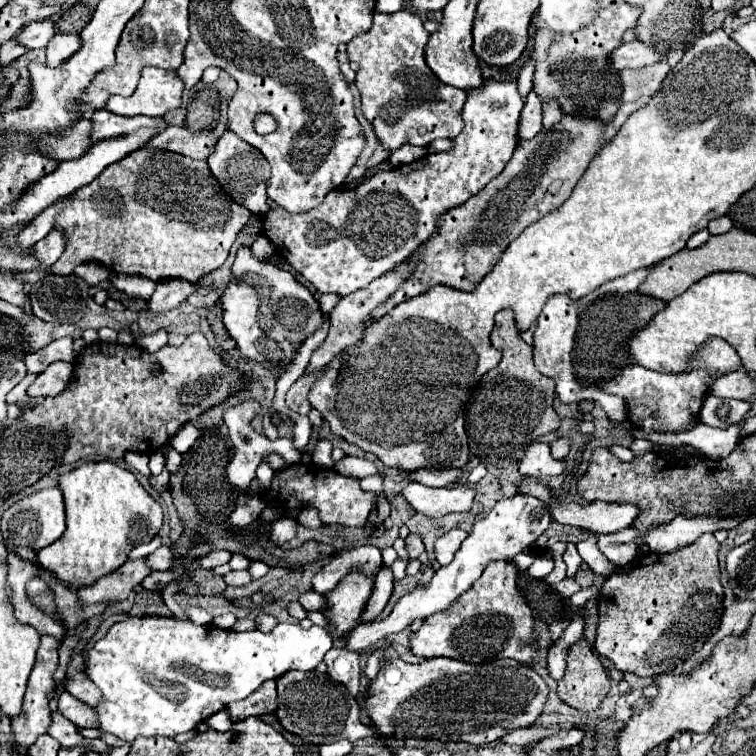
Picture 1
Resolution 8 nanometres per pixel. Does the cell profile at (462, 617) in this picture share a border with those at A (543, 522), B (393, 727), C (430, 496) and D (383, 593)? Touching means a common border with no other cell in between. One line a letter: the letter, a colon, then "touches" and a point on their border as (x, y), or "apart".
A: touches (468, 588)
B: touches (478, 663)
C: apart
D: apart

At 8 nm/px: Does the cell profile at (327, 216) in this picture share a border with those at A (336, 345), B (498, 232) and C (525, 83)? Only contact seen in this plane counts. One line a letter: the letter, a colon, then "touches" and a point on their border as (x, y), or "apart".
A: touches (373, 280)
B: touches (463, 203)
C: touches (518, 92)

